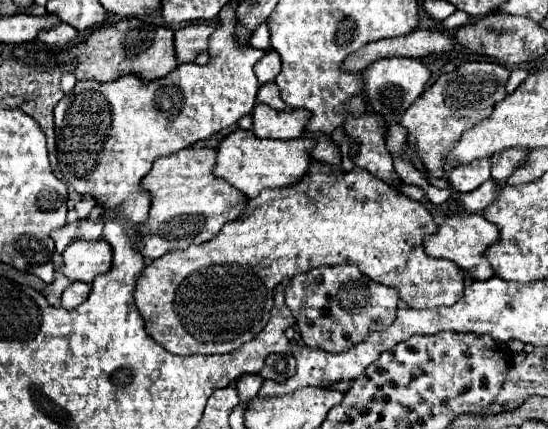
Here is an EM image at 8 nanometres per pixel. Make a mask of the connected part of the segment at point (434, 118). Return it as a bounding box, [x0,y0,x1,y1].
[400,61,510,177]

